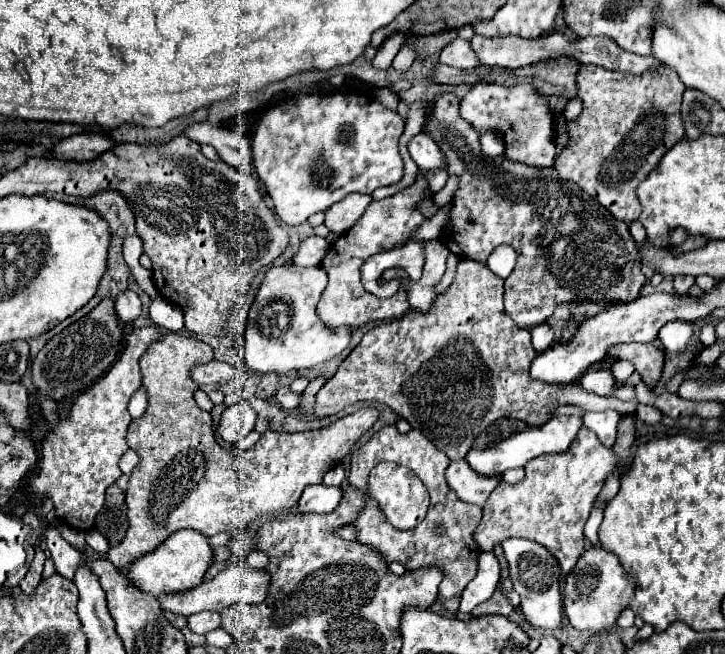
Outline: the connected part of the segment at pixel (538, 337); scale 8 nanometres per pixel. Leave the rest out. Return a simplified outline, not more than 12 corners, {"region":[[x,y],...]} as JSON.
{"region":[[547,323],[531,327],[533,347],[545,351],[553,341]]}

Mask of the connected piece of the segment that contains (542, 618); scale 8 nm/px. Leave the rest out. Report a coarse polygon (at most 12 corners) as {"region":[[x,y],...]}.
{"region":[[529,539],[501,543],[521,611],[561,625],[559,563]]}

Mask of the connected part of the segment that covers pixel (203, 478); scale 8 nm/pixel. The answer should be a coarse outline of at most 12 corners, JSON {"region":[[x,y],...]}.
{"region":[[167,333],[141,357],[147,411],[127,443],[117,569],[171,533],[241,537],[297,507],[379,419],[267,431],[223,449],[189,371]]}

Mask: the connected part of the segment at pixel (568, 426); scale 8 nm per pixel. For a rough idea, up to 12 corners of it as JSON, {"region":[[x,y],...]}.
{"region":[[553,417],[465,459],[501,475],[539,455],[567,451],[583,417]]}

